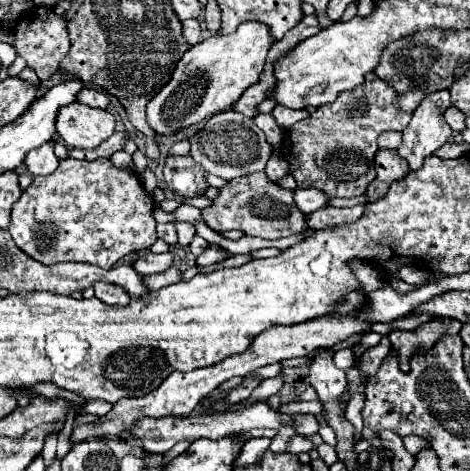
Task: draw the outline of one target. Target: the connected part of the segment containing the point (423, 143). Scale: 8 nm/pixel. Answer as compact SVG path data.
M439 90L429 94L413 112L411 122L403 132L403 144L397 148L397 154L407 160L411 170L419 170L423 160L451 138L453 130L443 120L443 112L449 106L449 92Z

